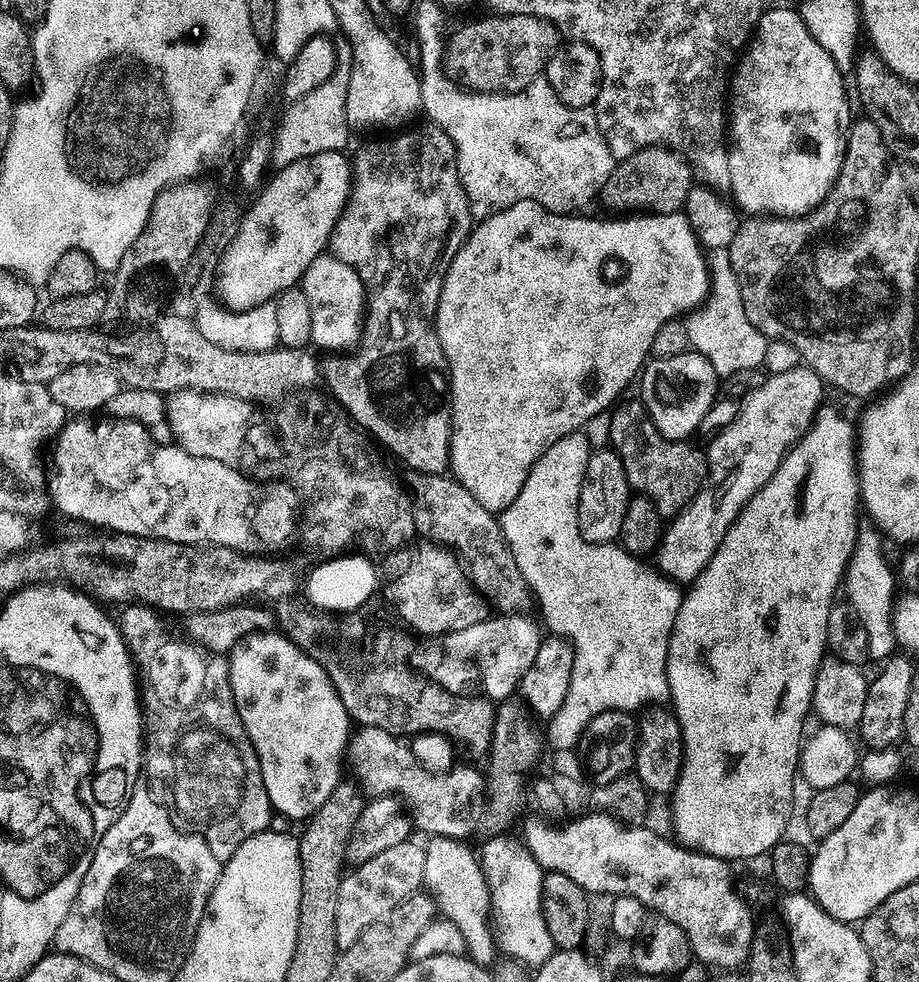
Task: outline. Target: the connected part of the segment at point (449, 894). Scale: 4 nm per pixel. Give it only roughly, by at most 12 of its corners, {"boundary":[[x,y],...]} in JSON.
{"boundary":[[429,837],[425,891],[466,954],[496,955],[479,859],[461,839]]}

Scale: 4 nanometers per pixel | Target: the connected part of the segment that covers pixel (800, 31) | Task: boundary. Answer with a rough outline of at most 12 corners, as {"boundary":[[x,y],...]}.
{"boundary":[[795,7],[761,11],[736,77],[739,207],[804,216],[854,119]]}

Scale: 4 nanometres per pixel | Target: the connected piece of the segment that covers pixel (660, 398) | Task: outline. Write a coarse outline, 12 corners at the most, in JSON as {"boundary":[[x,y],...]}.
{"boundary":[[687,350],[651,359],[640,399],[667,440],[685,441],[720,377]]}

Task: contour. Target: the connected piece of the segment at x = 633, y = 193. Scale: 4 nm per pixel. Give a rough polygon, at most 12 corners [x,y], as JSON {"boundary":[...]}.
{"boundary":[[640,148],[598,197],[612,214],[679,212],[692,170],[668,148]]}

